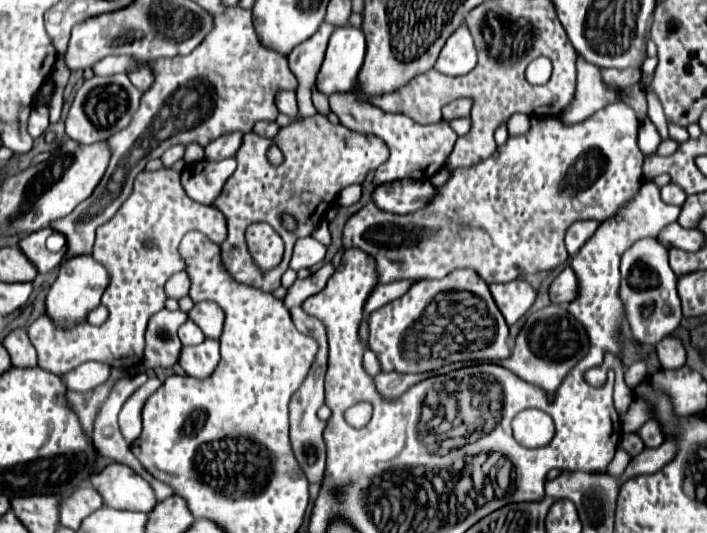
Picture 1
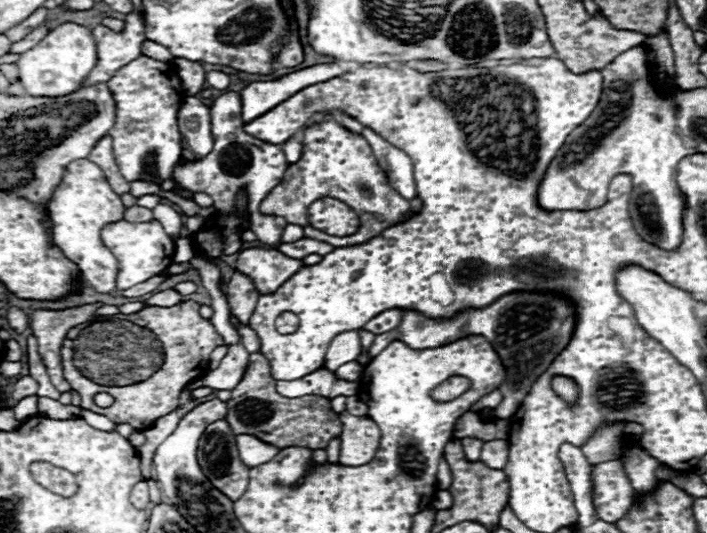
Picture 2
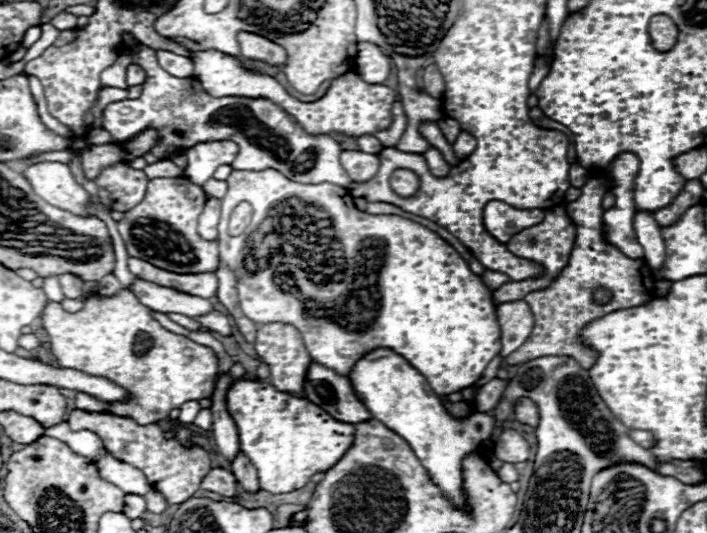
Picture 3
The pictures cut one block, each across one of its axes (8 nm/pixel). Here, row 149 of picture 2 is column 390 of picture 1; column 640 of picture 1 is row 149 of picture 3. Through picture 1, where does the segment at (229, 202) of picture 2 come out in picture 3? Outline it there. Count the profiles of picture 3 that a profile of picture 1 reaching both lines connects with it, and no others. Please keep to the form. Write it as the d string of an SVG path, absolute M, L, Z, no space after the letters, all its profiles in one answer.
M146 46L132 48L132 61L146 71L142 96L136 100L108 104L102 116L102 128L108 130L118 144L130 140L152 124L160 128L158 142L154 150L150 150L158 160L162 160L166 152L186 150L196 142L232 140L240 146L240 156L246 160L246 170L274 168L294 182L332 182L348 188L350 176L340 164L340 144L326 134L306 134L294 116L290 116L284 108L278 108L278 104L272 100L244 96L214 98L202 90L202 84L196 78L174 78L164 72L158 64L156 52Z

